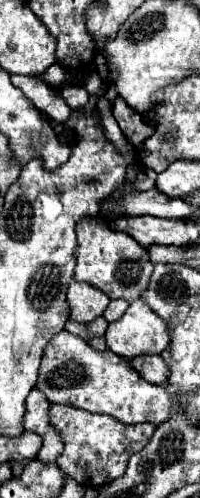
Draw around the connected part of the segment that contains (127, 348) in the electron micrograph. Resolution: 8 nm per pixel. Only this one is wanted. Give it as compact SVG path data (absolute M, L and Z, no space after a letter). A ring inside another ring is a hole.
M142 299L130 303L126 315L118 321L112 321L106 329L106 347L120 357L156 355L164 351L168 343L168 325L164 319L152 313Z

